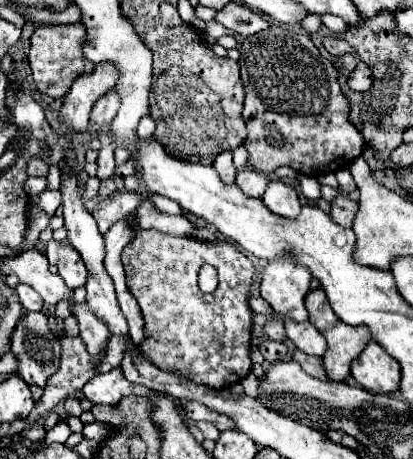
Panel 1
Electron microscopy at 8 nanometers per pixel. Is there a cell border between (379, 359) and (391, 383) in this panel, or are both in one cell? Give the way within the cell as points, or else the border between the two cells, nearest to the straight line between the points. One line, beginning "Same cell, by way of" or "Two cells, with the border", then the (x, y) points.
Same cell, by way of (385, 371)

